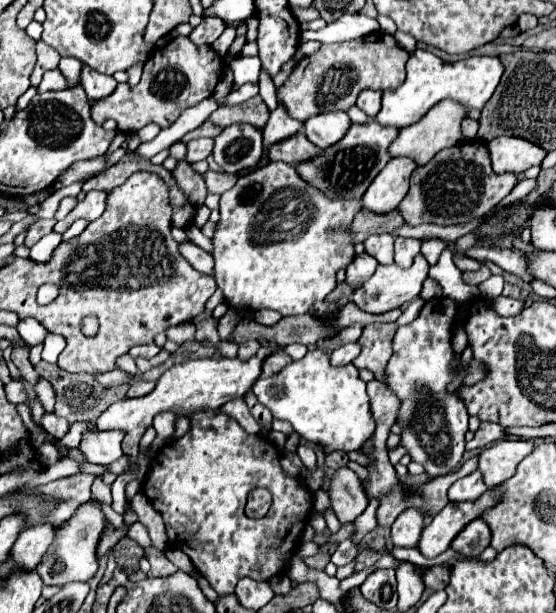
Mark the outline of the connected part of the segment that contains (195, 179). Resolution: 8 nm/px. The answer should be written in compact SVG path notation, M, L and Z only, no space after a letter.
M178 164L178 168L172 172L176 178L176 184L182 188L182 192L194 200L194 204L204 204L204 198L208 194L204 178L196 174L190 164Z

